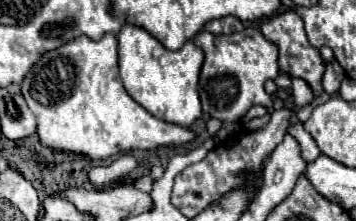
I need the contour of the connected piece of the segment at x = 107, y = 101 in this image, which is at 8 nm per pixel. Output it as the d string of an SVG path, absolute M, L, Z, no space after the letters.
M105 34L101 40L79 36L43 54L41 60L27 72L21 84L21 94L37 118L37 134L41 142L53 150L77 152L93 160L103 160L129 150L155 150L167 144L185 144L193 138L189 128L155 118L125 92L117 68L117 38L113 34Z

